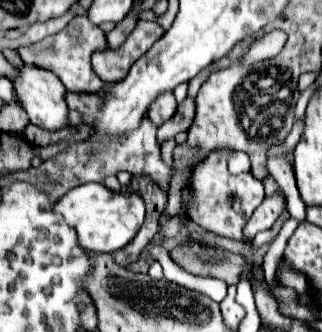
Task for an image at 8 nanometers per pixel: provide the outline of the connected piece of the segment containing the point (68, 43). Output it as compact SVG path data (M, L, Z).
M75 16L61 32L43 38L41 42L33 44L33 46L23 46L17 48L19 56L23 62L27 64L35 64L41 68L47 68L51 72L57 74L57 78L63 82L63 86L67 90L73 92L97 92L101 94L105 88L105 82L93 72L91 68L91 54L99 48L105 48L105 34L99 26L93 26L85 16Z

